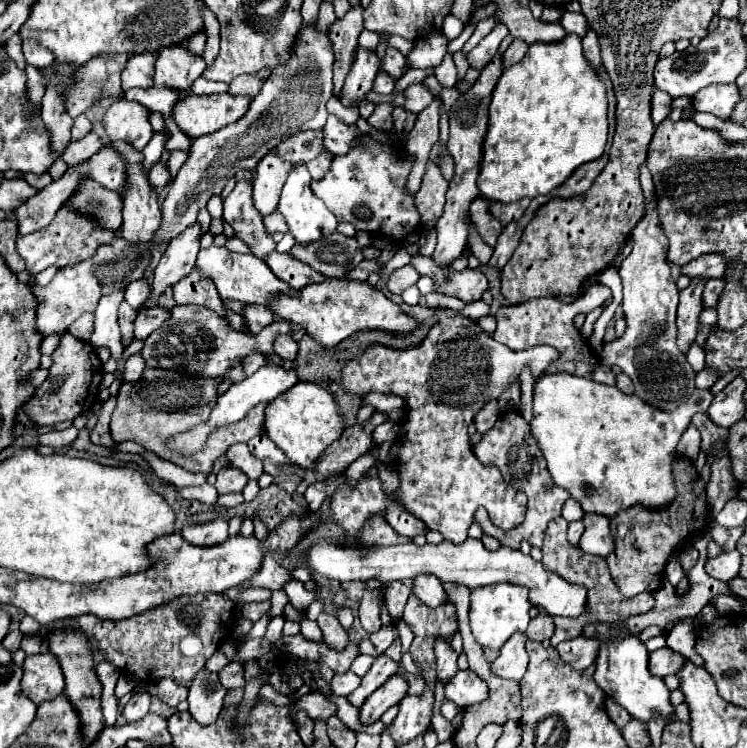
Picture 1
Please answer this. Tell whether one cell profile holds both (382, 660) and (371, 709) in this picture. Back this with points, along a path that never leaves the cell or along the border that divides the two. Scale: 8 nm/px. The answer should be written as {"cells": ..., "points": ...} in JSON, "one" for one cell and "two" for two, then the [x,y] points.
{"cells":"two","points":[[358,708],[361,708],[361,705],[369,698],[369,695],[372,695],[381,685],[384,685],[393,675],[399,673]]}

